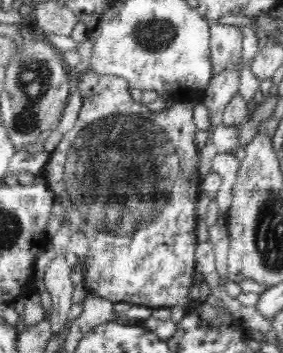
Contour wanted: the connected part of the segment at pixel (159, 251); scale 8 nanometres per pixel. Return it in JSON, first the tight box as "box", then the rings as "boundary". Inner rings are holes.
{"box":[40,70,201,309],"boundary":[[[86,70],[79,75],[73,76],[73,87],[70,90],[78,92],[82,96],[82,106],[79,112],[78,122],[70,130],[57,147],[51,152],[47,164],[40,172],[44,174],[45,181],[49,184],[50,190],[55,197],[55,203],[52,205],[52,212],[62,222],[71,222],[71,226],[78,231],[82,231],[90,241],[89,252],[85,258],[83,282],[87,292],[95,294],[100,298],[105,298],[113,303],[128,303],[129,305],[140,305],[151,307],[152,309],[160,307],[186,306],[191,302],[188,298],[190,287],[193,284],[193,278],[196,274],[196,262],[194,258],[196,241],[196,199],[198,198],[199,186],[201,182],[198,174],[198,156],[199,149],[194,142],[198,129],[194,123],[193,108],[199,102],[199,99],[192,99],[184,102],[172,102],[172,106],[160,112],[152,112],[140,102],[134,101],[130,96],[131,86],[126,80],[119,76],[104,76],[96,74],[91,70]]]}

